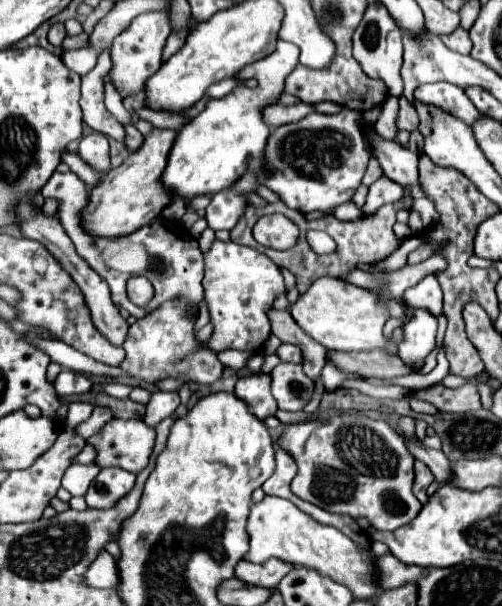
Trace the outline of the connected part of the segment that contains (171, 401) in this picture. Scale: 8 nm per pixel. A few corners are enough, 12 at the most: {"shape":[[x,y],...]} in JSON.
{"shape":[[155,391],[145,423],[155,427],[179,407],[179,395]]}

